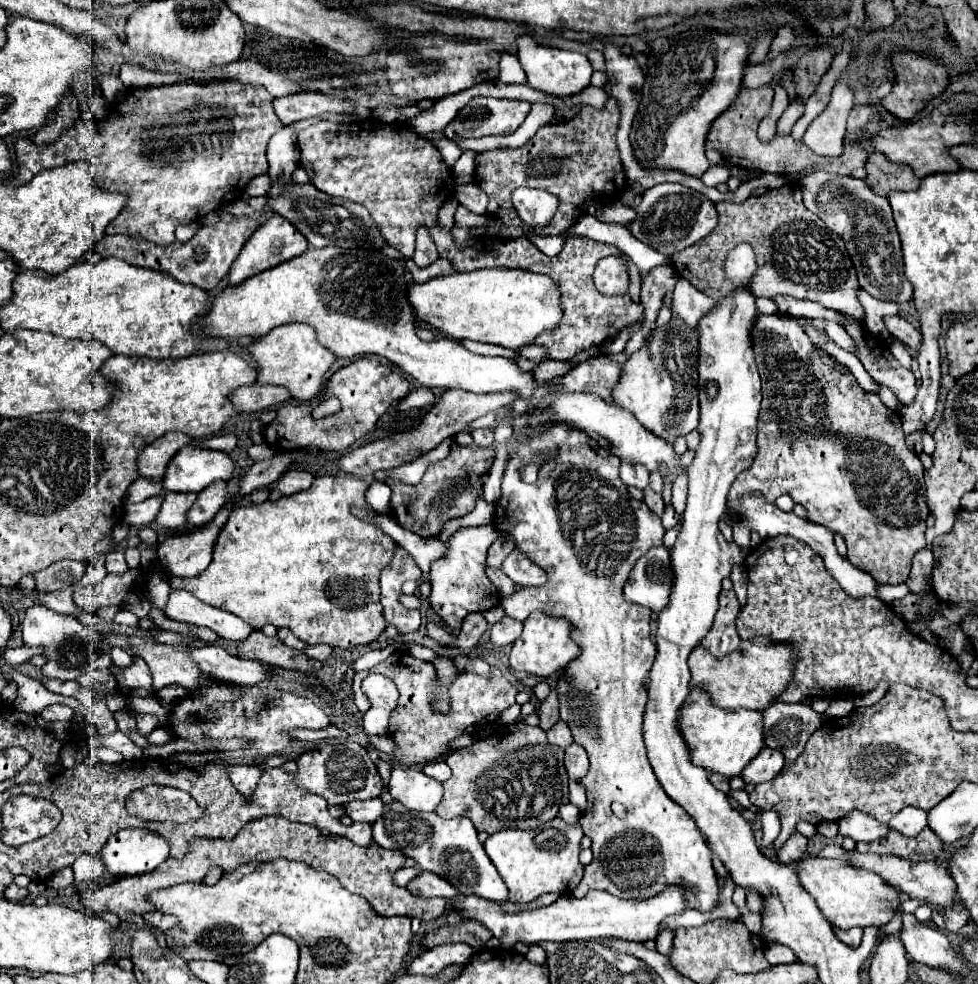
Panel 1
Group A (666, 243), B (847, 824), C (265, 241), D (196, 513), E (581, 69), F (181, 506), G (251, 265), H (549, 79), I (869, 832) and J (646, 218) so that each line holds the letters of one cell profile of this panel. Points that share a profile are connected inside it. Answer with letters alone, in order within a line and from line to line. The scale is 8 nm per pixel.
A J
B I
C G
D
E H
F

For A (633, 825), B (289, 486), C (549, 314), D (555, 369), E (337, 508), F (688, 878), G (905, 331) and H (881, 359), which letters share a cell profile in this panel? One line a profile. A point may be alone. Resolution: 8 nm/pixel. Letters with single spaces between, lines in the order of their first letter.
A F
B
C
D
E
G
H

